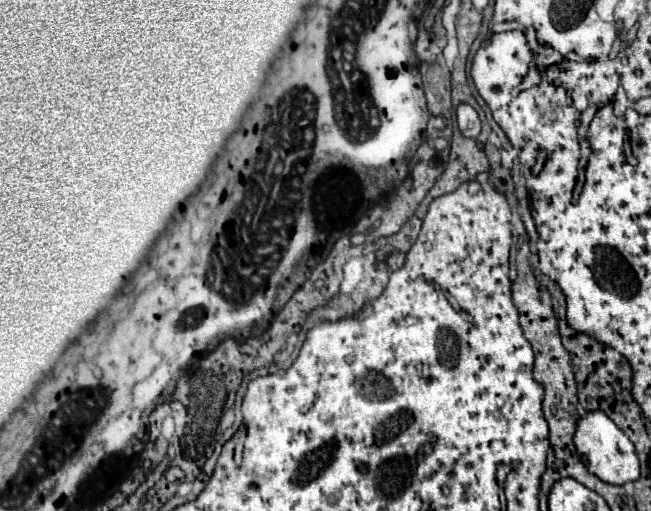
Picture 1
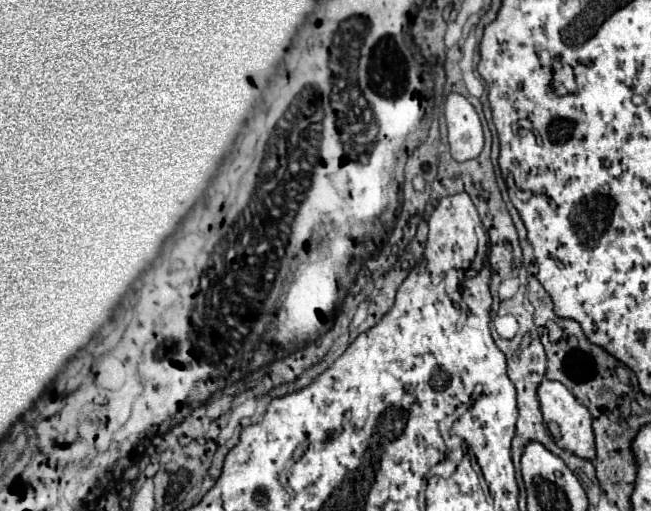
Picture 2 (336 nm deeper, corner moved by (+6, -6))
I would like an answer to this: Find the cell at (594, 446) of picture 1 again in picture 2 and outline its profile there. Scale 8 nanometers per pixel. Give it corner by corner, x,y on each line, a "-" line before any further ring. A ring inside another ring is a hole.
543,380
537,388
537,396
539,396
545,426
555,424
559,428
559,434
551,434
553,440
557,442
557,446
565,448
581,458
589,458
589,460
595,458
595,454
593,454
593,428
591,428
589,410
585,410
585,406
581,406
581,402
577,402
577,398
573,398
573,394
561,382

